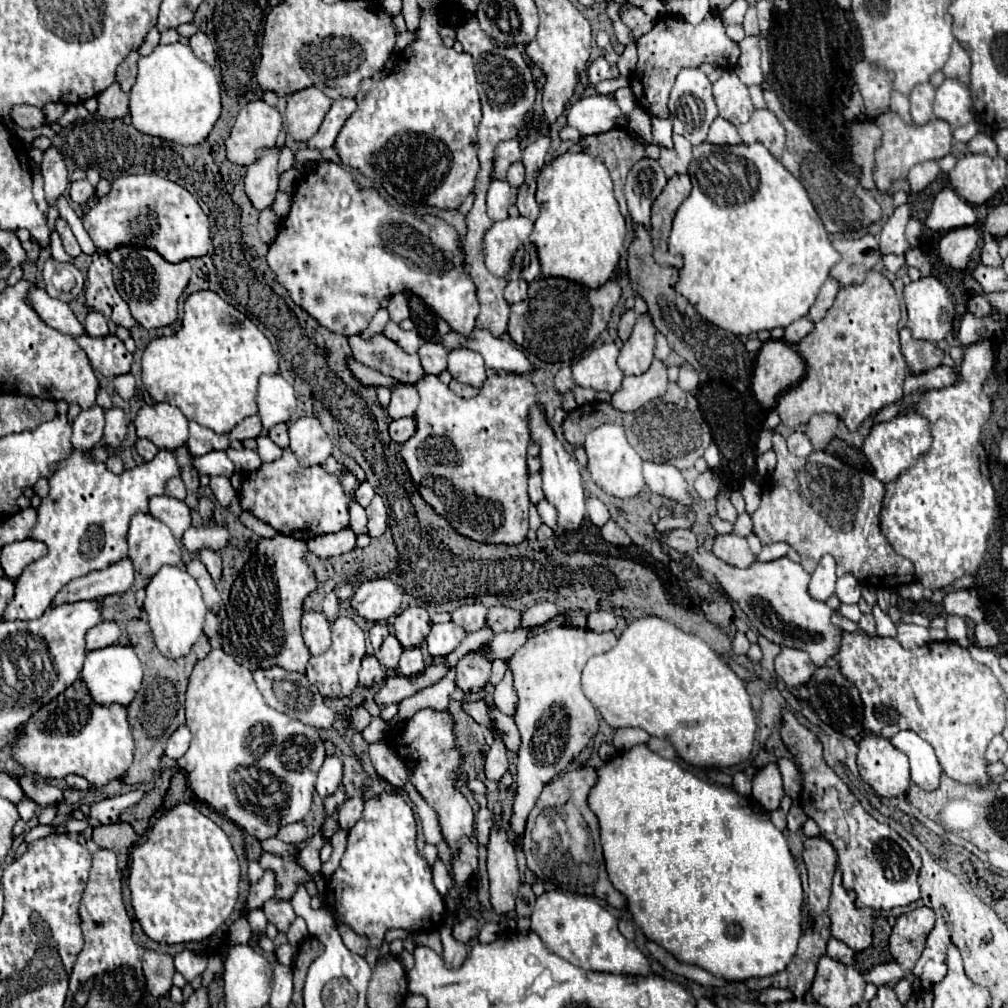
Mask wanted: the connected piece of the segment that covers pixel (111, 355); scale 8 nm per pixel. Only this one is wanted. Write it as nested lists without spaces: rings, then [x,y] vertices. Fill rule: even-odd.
[[[84,334],[78,336],[76,342],[86,352],[92,368],[104,374],[106,378],[114,378],[118,374],[130,372],[132,354],[124,348],[124,342],[118,336],[108,334],[102,338],[90,338],[88,334]]]

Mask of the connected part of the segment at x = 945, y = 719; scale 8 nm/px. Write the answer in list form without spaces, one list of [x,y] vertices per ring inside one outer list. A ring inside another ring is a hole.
[[[842,632],[838,654],[834,654],[832,658],[838,662],[840,672],[860,692],[860,698],[864,702],[866,732],[878,734],[882,738],[892,738],[900,730],[914,730],[934,748],[942,770],[950,778],[962,784],[978,784],[982,788],[996,788],[996,786],[990,786],[984,752],[990,740],[1006,728],[1004,694],[992,670],[976,662],[968,650],[960,648],[954,642],[930,642],[914,650],[904,650],[896,638],[880,638],[880,636],[870,638],[866,634]]]

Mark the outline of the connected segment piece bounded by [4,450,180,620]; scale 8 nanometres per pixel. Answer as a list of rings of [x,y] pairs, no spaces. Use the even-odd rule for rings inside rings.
[[[74,450],[64,462],[60,462],[54,468],[54,476],[50,478],[50,494],[42,498],[42,504],[38,508],[38,524],[30,532],[30,538],[42,540],[48,546],[48,554],[34,564],[28,564],[22,572],[22,576],[16,580],[16,594],[12,602],[6,606],[4,618],[6,620],[36,620],[40,618],[52,604],[52,598],[56,592],[68,584],[72,578],[84,576],[92,570],[108,568],[110,564],[122,560],[128,556],[128,524],[130,518],[138,512],[148,510],[148,502],[156,494],[164,494],[166,480],[180,476],[180,466],[174,458],[174,452],[160,450],[154,460],[144,462],[132,470],[124,470],[122,474],[112,474],[104,464],[92,462],[86,452]]]

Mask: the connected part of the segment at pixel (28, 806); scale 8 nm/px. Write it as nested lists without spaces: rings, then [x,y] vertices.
[[[22,800],[20,804],[18,804],[18,814],[20,814],[20,818],[24,820],[24,822],[28,822],[32,816],[34,816],[34,812],[36,812],[36,802],[34,800]]]

